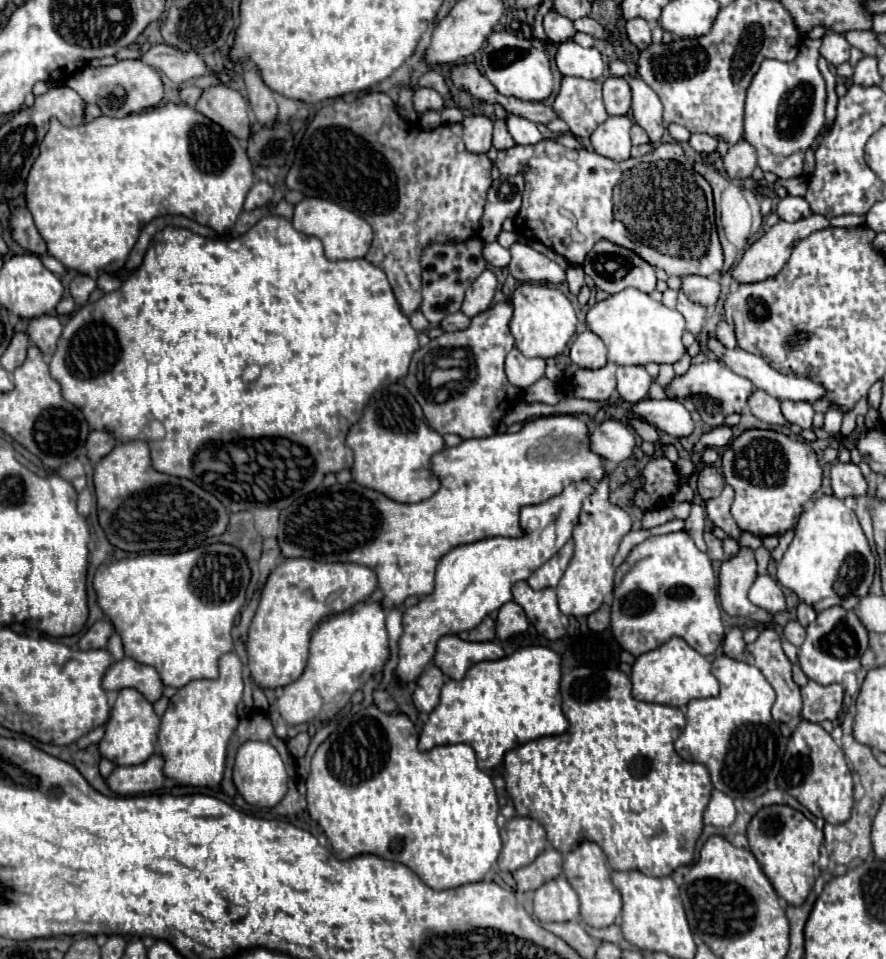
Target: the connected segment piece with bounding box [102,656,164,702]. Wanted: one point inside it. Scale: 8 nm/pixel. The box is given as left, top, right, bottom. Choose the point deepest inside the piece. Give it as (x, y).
(127, 673)

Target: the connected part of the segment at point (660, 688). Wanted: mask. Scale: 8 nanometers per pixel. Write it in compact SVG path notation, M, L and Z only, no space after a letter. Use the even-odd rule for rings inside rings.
M672 638L660 648L636 658L632 666L632 676L630 676L632 686L634 686L632 694L636 696L636 700L686 708L690 700L712 698L718 694L718 680L712 676L710 668L712 664L708 658L700 656L684 640Z

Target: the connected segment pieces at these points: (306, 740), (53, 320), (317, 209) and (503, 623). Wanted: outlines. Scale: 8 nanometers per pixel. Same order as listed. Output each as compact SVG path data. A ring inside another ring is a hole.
M302 732L302 734L288 740L288 752L294 758L302 758L306 754L306 750L308 750L308 744L310 744L310 736L308 736L308 732Z
M50 314L32 318L28 324L28 330L26 330L30 340L42 350L46 360L50 360L50 356L56 352L56 342L60 338L60 332L62 332L60 320Z
M304 198L300 204L296 204L292 224L296 230L320 238L320 242L324 244L324 252L330 260L364 258L372 242L372 228L366 220L324 198Z
M508 602L500 608L496 618L496 636L498 640L508 640L510 636L522 634L528 630L528 618L516 602Z

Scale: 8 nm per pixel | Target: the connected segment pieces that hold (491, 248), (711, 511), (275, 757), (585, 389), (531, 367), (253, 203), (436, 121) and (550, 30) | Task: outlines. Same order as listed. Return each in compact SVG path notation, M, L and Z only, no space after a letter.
M492 242L492 244L484 244L484 258L488 260L490 266L496 266L496 268L504 268L510 264L510 250L500 246L498 242Z
M726 484L724 490L722 490L722 494L718 498L712 498L712 500L706 502L706 512L708 512L708 518L714 522L714 526L722 528L734 540L738 540L740 534L742 534L742 530L738 528L738 524L734 522L734 518L730 514L732 502L734 502L734 488Z
M244 742L236 754L236 764L234 764L234 784L240 792L240 796L260 808L272 808L276 806L284 794L286 794L286 768L272 744L268 742Z
M608 362L598 370L576 370L576 388L572 396L588 400L608 400L616 388L616 364Z
M512 348L506 356L506 376L518 388L528 388L544 376L546 362L542 358L526 358L518 348Z
M256 182L252 186L252 190L248 192L248 196L246 196L244 210L250 212L250 210L254 210L258 206L264 206L266 202L272 200L272 194L274 194L274 190L272 190L272 186L268 182Z
M424 112L424 114L420 116L420 126L422 126L424 130L432 130L432 128L436 128L436 126L440 126L440 124L442 124L440 112Z
M550 10L550 12L544 16L544 32L546 32L546 36L548 36L552 42L562 44L562 42L574 38L576 28L574 28L572 20L568 20L566 16L558 14L556 10Z

